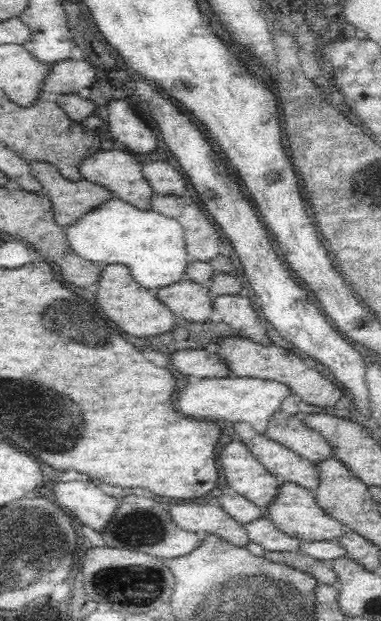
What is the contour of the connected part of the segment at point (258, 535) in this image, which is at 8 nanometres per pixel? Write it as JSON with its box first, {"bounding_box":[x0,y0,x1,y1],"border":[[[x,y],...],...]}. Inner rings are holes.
{"bounding_box":[246,514,302,552],"border":[[[265,514],[257,521],[248,523],[246,528],[250,534],[250,541],[259,543],[266,551],[300,552],[302,539],[280,530],[270,515]]]}

